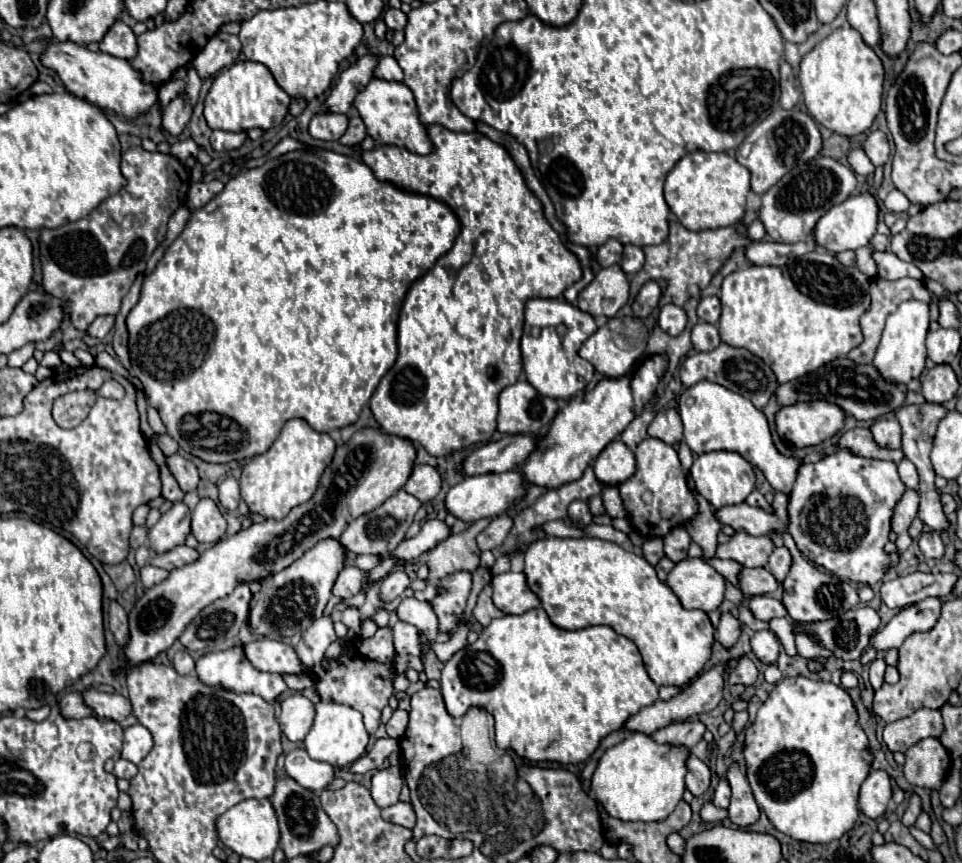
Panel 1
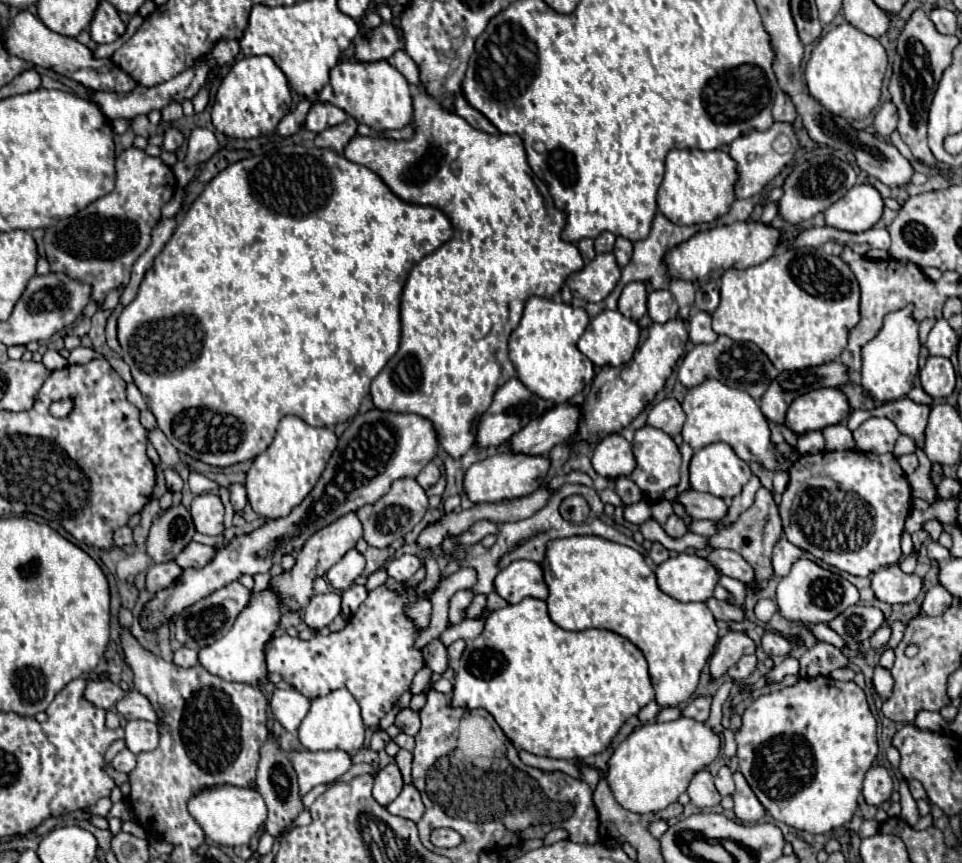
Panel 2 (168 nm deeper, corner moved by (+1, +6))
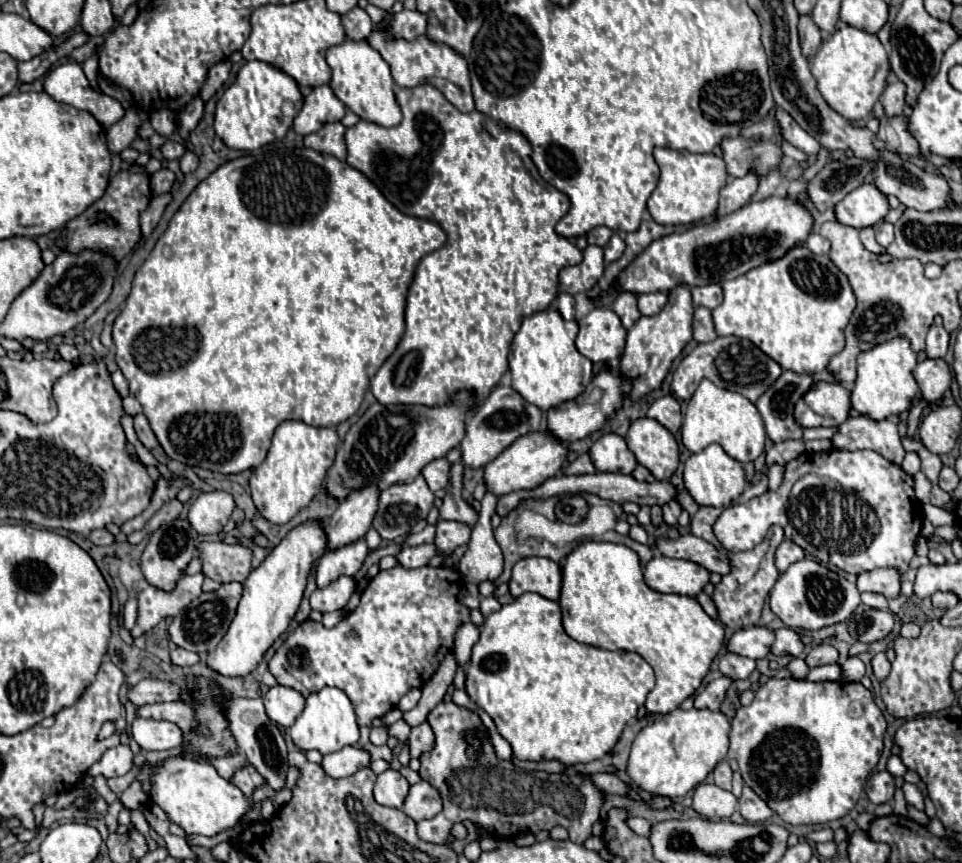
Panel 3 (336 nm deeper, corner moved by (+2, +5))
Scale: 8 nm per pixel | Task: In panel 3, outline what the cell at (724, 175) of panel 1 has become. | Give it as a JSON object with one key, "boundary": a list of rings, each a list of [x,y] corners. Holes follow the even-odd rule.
{"boundary":[[[655,149],[653,157],[655,157],[655,163],[659,165],[661,175],[655,191],[647,201],[647,209],[657,223],[689,225],[715,215],[719,191],[721,187],[725,187],[729,177],[721,157],[713,153],[693,155],[689,151],[675,151],[675,149]]]}

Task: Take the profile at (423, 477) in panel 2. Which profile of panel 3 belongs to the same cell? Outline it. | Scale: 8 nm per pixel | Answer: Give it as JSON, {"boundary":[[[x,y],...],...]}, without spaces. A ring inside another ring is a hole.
{"boundary":[[[433,459],[431,463],[427,463],[423,467],[421,473],[423,473],[429,489],[439,491],[449,485],[449,471],[451,471],[451,463],[447,459]]]}

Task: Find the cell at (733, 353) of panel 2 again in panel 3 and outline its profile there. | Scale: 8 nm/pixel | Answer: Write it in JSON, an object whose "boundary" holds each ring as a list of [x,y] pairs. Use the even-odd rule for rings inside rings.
{"boundary":[[[717,337],[715,341],[699,343],[689,355],[683,357],[683,361],[679,363],[679,367],[673,373],[671,389],[673,389],[675,397],[689,401],[691,395],[695,393],[699,381],[709,379],[717,387],[741,393],[749,401],[755,403],[771,387],[771,383],[775,383],[775,379],[779,379],[781,373],[783,373],[783,369],[779,367],[779,363],[775,363],[771,357],[767,357],[751,341],[739,339],[739,337]]]}

